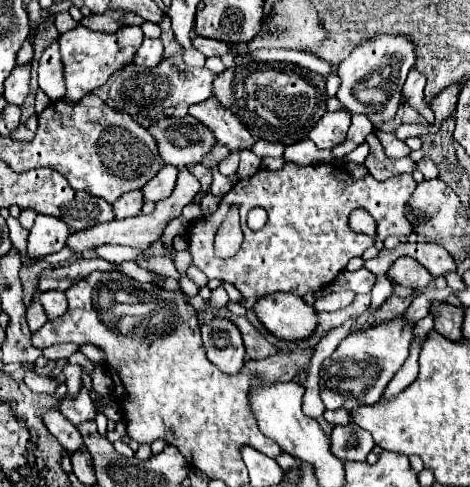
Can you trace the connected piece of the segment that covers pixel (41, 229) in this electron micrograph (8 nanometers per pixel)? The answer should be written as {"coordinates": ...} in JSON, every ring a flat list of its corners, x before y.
{"coordinates":[[39,214,27,238,27,262,33,264,39,258,59,252,69,236,69,228,55,216]]}

